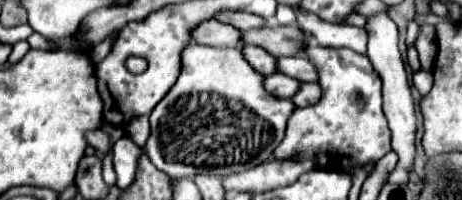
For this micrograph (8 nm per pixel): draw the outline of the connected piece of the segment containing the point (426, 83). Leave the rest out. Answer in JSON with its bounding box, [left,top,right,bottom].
[413,71,433,95]

